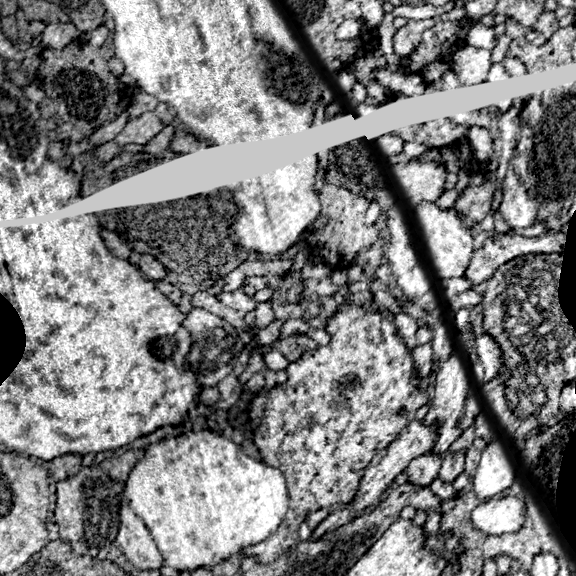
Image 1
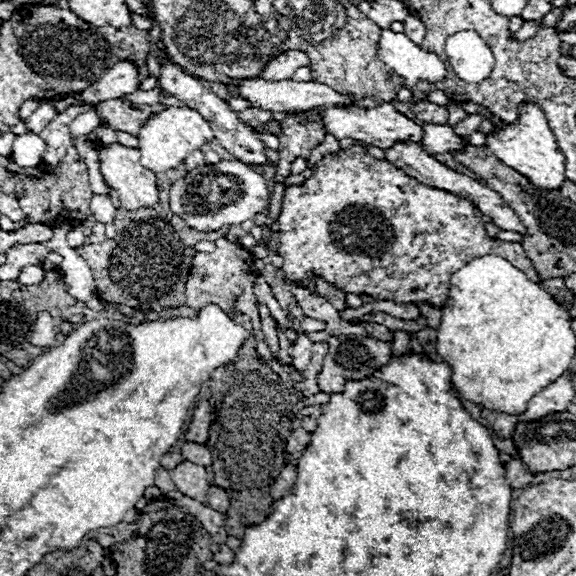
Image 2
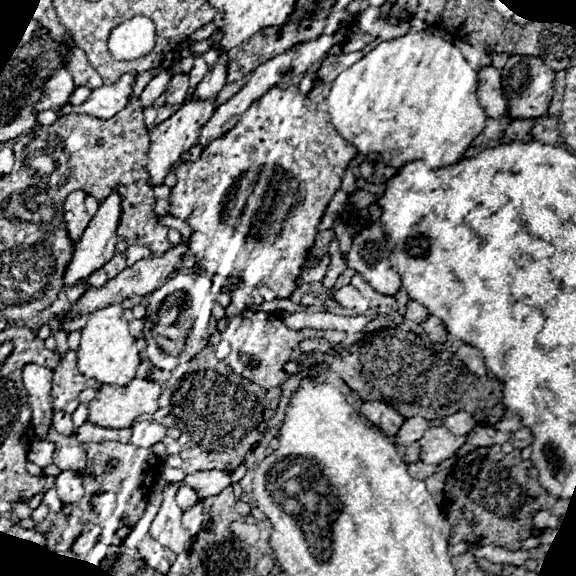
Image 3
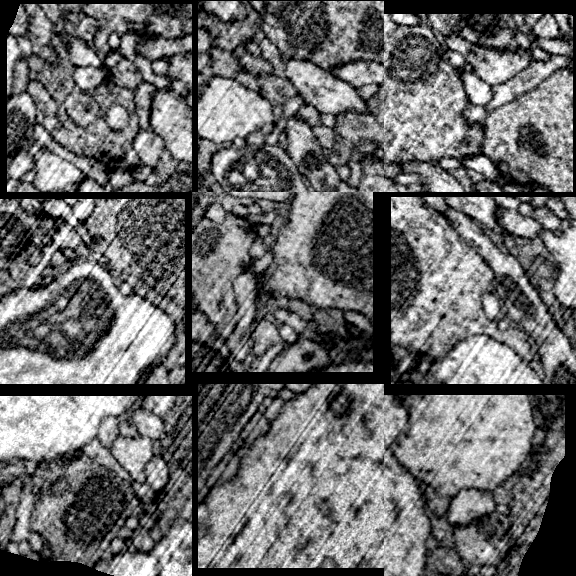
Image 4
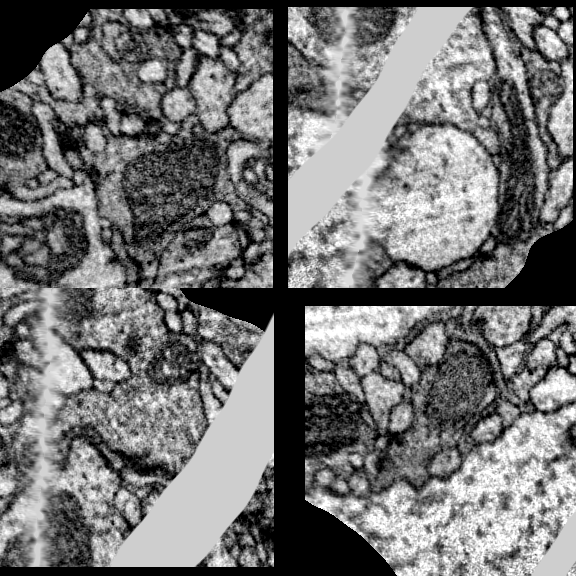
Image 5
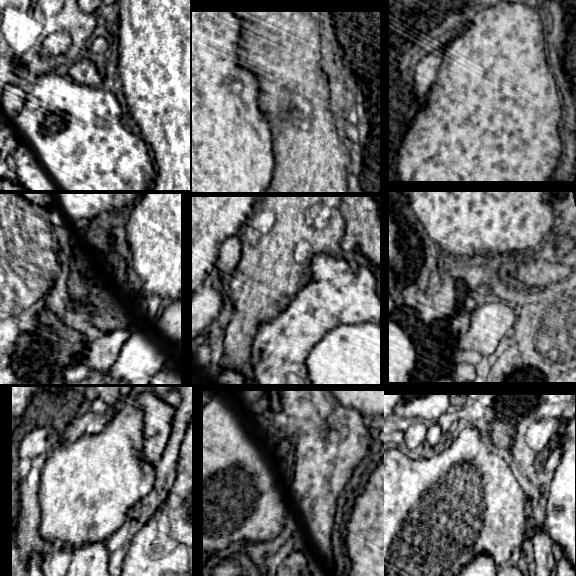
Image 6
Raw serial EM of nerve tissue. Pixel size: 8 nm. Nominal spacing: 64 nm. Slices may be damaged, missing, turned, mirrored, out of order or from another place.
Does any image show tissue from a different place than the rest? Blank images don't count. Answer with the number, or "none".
6

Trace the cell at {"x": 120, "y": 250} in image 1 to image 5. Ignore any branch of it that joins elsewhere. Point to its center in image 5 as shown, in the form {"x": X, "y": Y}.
{"x": 446, "y": 462}

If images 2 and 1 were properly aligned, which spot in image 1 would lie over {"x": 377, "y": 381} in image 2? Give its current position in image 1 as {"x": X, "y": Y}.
{"x": 188, "y": 360}

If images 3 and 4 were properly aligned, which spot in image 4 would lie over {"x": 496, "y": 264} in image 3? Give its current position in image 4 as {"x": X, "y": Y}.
{"x": 320, "y": 487}

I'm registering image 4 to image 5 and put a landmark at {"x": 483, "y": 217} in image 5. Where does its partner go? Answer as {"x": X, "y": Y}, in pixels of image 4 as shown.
{"x": 521, "y": 423}

